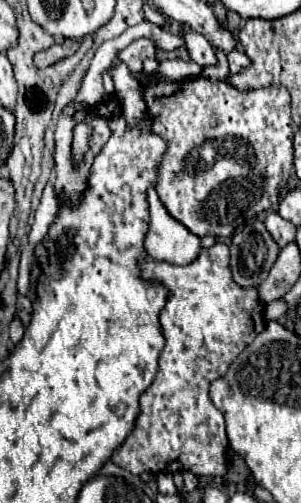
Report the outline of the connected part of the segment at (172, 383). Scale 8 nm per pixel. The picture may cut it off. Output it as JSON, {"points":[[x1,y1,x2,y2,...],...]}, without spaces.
{"points":[[219,241,217,245,203,249,199,259,187,265,155,263,145,257,141,263,145,279,157,279,169,289,169,301,161,311,161,327,165,333,165,347,159,357,159,371,153,385,141,395,141,415,137,417,135,429,127,441,111,455,111,461,133,475,143,471,149,473,197,473,211,477,219,487,223,487,223,477,227,475,227,449,229,439,225,433,223,413,209,399,209,385,215,377,225,375,229,365,237,355,265,329,265,303,259,299,257,287,237,287,229,275,229,245]]}

